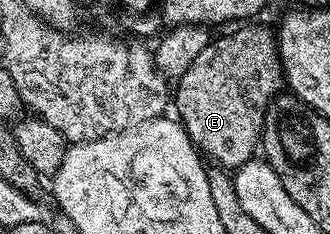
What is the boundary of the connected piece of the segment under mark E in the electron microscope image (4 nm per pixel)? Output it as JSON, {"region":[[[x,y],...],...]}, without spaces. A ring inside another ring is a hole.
{"region":[[[244,24],[233,34],[225,38],[213,37],[202,53],[198,55],[194,64],[182,72],[182,76],[174,86],[174,111],[175,117],[190,136],[197,150],[205,159],[211,160],[222,168],[235,168],[251,162],[257,157],[262,146],[262,118],[256,114],[256,106],[244,95],[244,89],[248,82],[272,82],[279,79],[282,74],[280,64],[280,47],[276,45],[276,35],[273,27],[252,26],[256,24]]]}

